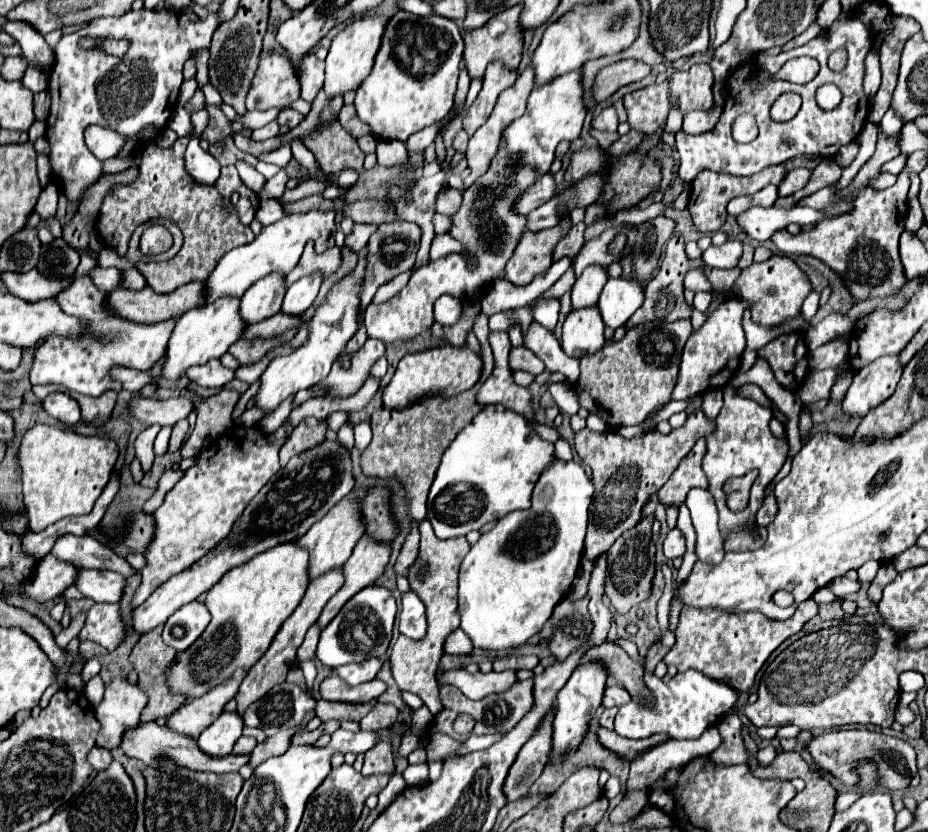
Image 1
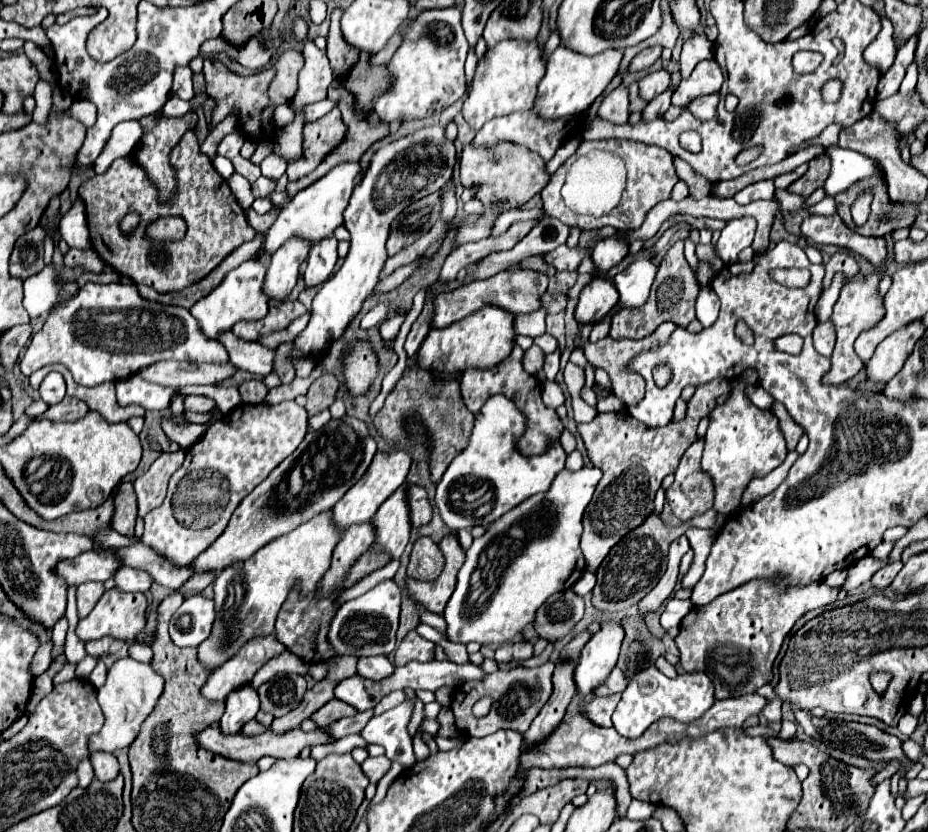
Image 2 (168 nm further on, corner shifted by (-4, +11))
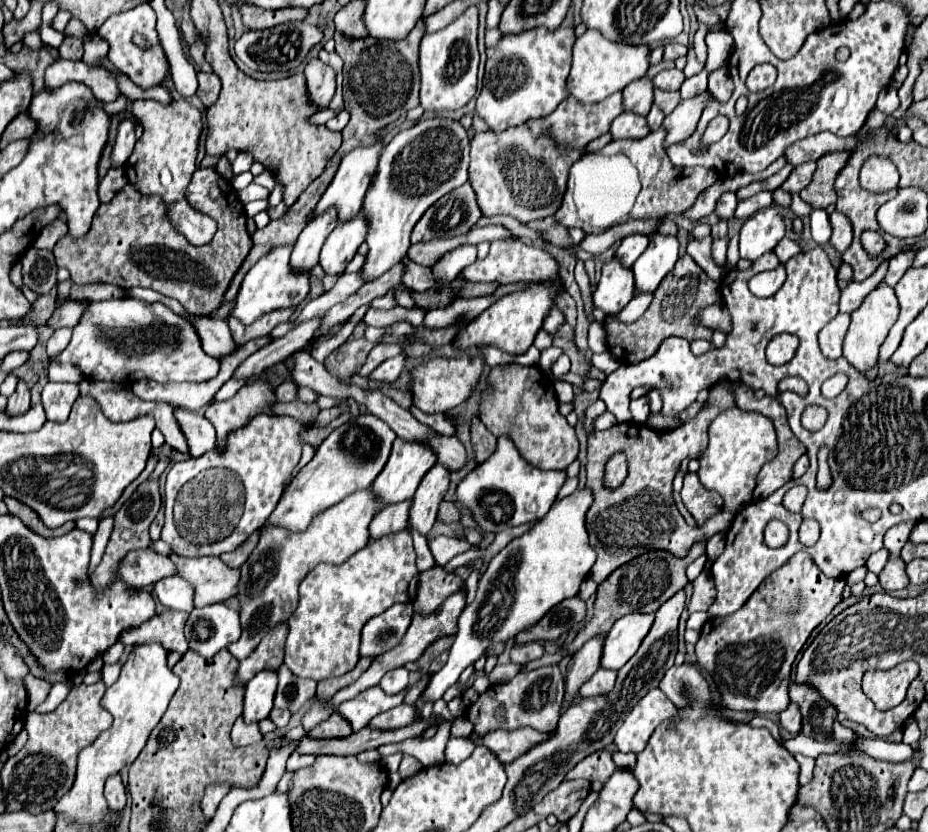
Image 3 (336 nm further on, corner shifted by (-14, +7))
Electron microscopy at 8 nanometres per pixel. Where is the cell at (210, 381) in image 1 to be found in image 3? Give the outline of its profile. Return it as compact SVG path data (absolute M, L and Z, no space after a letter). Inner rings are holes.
M121 297L111 301L93 301L85 309L79 325L73 327L71 343L53 359L55 363L71 363L81 369L87 379L115 381L133 385L141 379L153 379L157 383L169 381L207 381L219 373L219 359L207 355L201 347L201 339L195 327L181 315L173 313L163 303L145 303L133 297Z

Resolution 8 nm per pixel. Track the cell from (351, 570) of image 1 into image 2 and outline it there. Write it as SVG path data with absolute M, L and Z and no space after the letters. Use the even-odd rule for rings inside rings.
M405 485L399 487L373 515L375 525L375 549L385 549L393 559L399 559L409 543L411 521L409 503L405 497Z

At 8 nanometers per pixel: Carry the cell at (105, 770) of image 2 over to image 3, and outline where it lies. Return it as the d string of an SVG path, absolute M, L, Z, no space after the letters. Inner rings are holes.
M115 773L107 779L105 783L105 797L107 797L107 803L109 803L109 809L111 811L123 811L125 807L125 787L123 787L123 781L121 781L121 775Z

